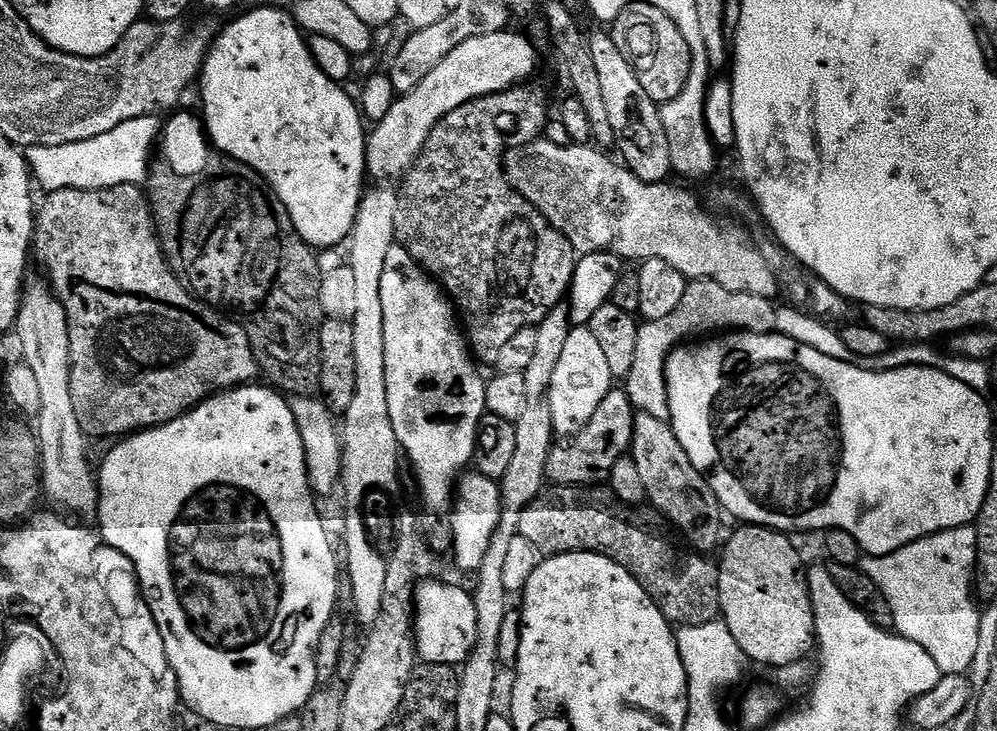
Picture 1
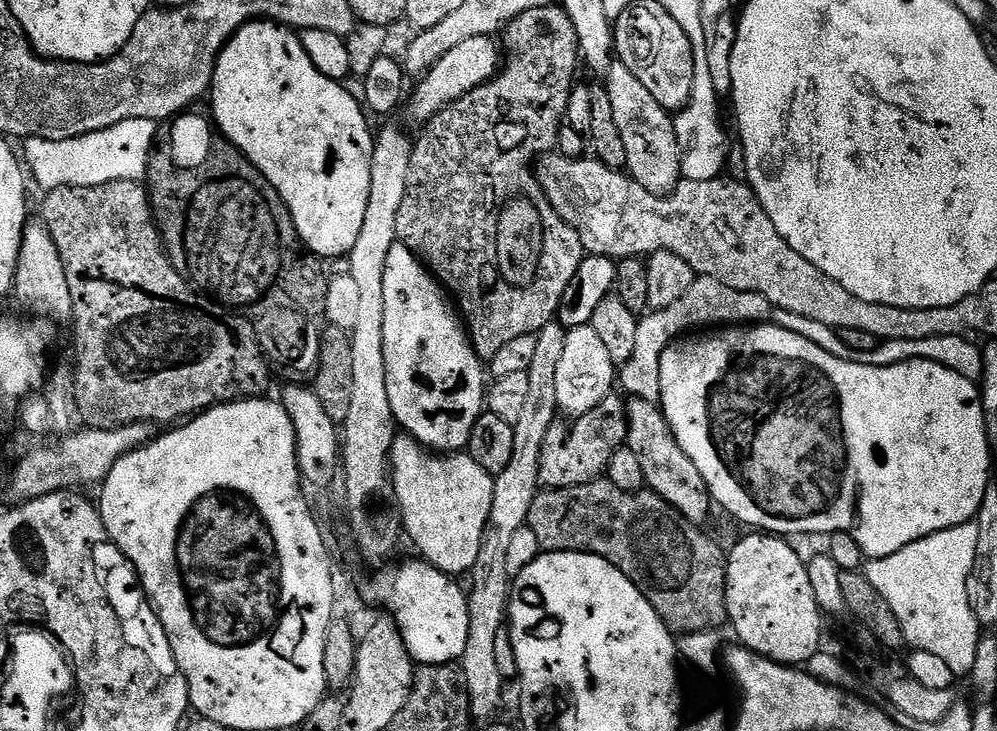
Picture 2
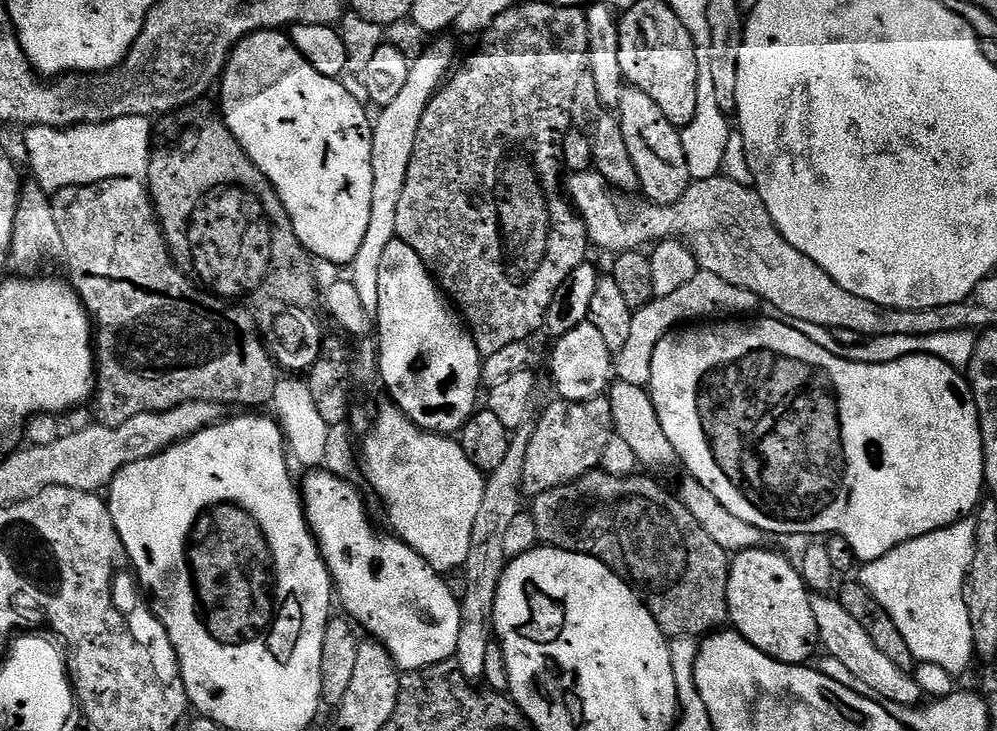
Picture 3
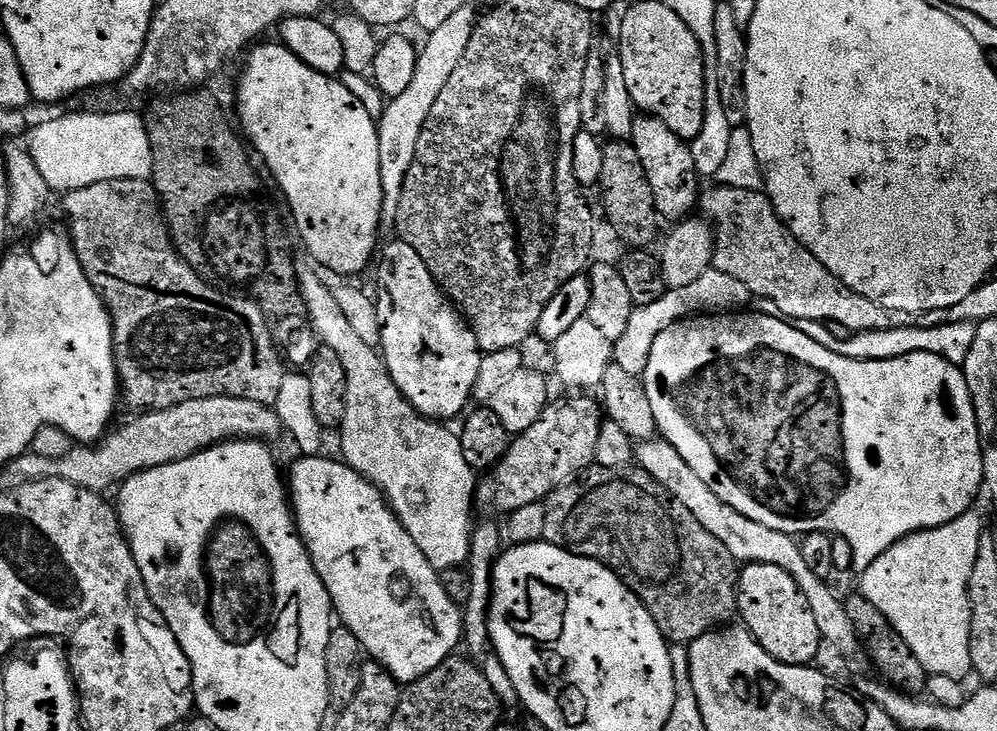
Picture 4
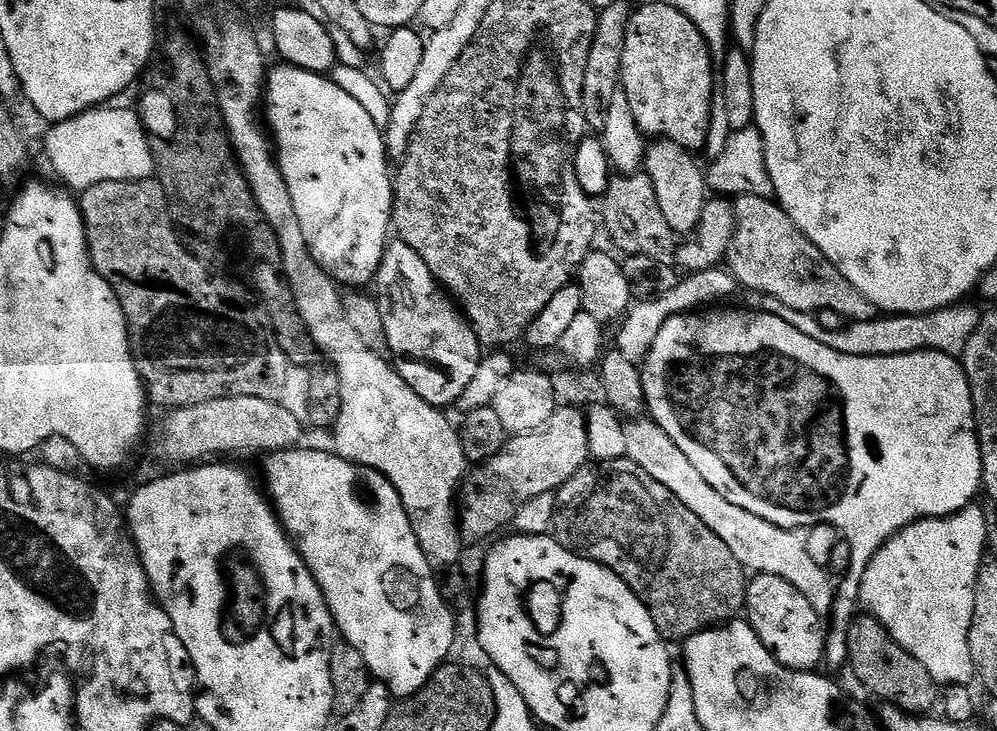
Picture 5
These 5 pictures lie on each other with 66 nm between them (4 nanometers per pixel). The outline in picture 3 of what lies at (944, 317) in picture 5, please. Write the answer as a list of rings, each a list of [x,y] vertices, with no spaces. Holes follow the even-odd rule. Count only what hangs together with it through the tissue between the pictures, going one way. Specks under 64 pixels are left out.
[[[801,320],[793,321],[792,325],[800,333],[806,334],[811,341],[817,342],[818,346],[822,346],[824,349],[828,349],[831,352],[838,352],[840,356],[846,357],[850,361],[870,365],[882,364],[886,366],[892,361],[897,361],[898,358],[925,355],[938,357],[939,360],[943,360],[957,370],[966,370],[969,366],[969,362],[973,360],[974,350],[976,349],[976,342],[978,339],[977,335],[971,329],[964,329],[962,331],[946,331],[945,334],[934,335],[890,335],[873,337],[865,344],[848,348],[839,347],[837,340],[832,336],[829,329],[816,326],[814,323],[804,323]]]

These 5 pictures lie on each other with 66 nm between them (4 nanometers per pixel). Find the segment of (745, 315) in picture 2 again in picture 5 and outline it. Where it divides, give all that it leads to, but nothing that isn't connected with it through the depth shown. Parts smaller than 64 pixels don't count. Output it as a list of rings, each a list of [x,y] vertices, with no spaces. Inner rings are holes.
[[[718,266],[706,271],[689,273],[670,292],[652,300],[633,303],[629,307],[619,325],[621,328],[616,336],[615,351],[621,352],[628,361],[634,362],[637,366],[643,365],[644,359],[650,354],[650,346],[654,346],[654,338],[658,338],[658,330],[662,330],[662,326],[670,322],[670,318],[692,314],[705,306],[713,305],[710,303],[730,297],[739,286],[731,272]]]

